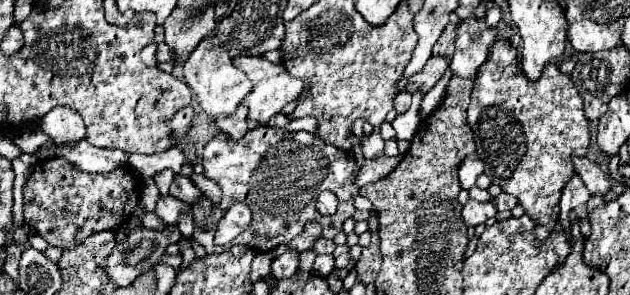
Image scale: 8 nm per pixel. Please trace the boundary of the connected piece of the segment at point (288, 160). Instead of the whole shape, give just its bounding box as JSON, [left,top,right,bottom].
[194,127,358,253]

